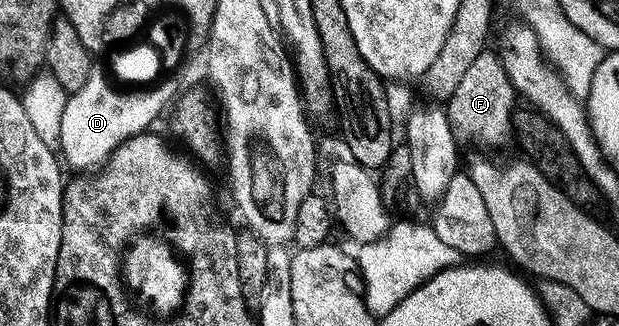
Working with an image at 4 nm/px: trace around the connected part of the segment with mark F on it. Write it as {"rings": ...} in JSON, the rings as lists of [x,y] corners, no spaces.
{"rings":[[[491,51],[477,55],[477,59],[473,59],[473,63],[469,63],[465,75],[461,75],[461,83],[457,83],[453,95],[446,98],[445,101],[445,112],[456,141],[460,143],[476,141],[479,145],[503,145],[507,140],[510,142],[513,137],[513,118],[516,108],[517,94],[503,66],[502,56],[498,52],[491,53]]]}

